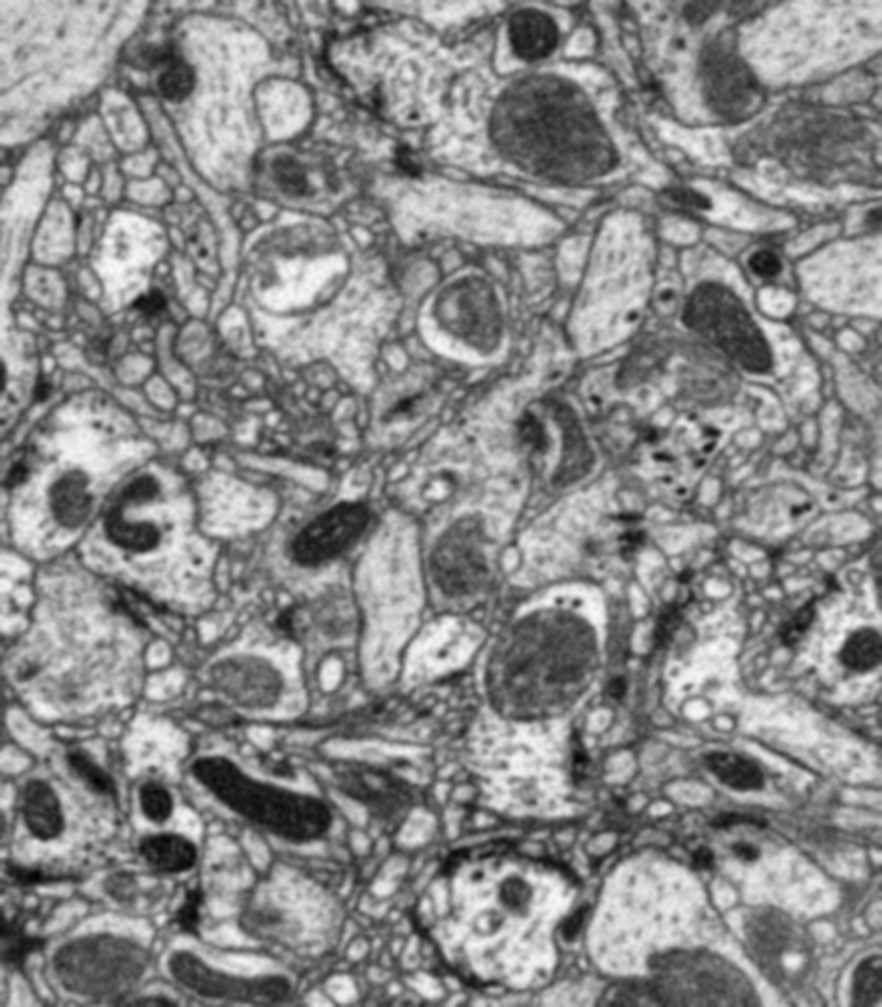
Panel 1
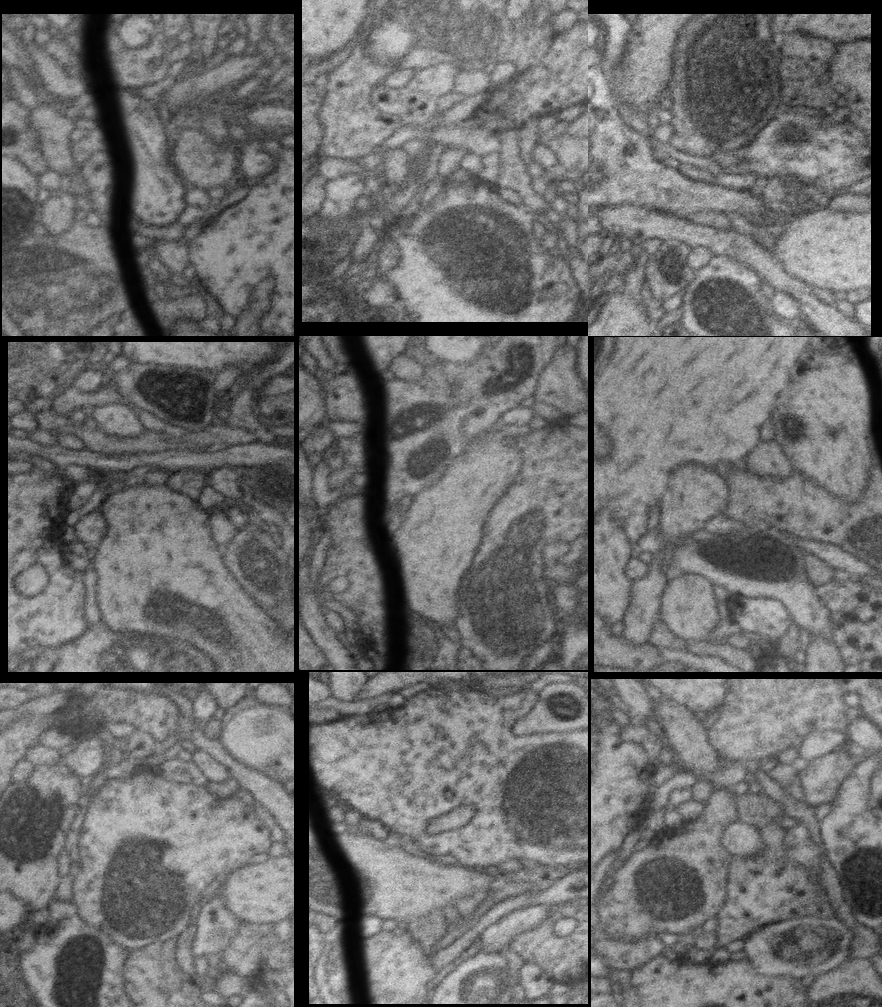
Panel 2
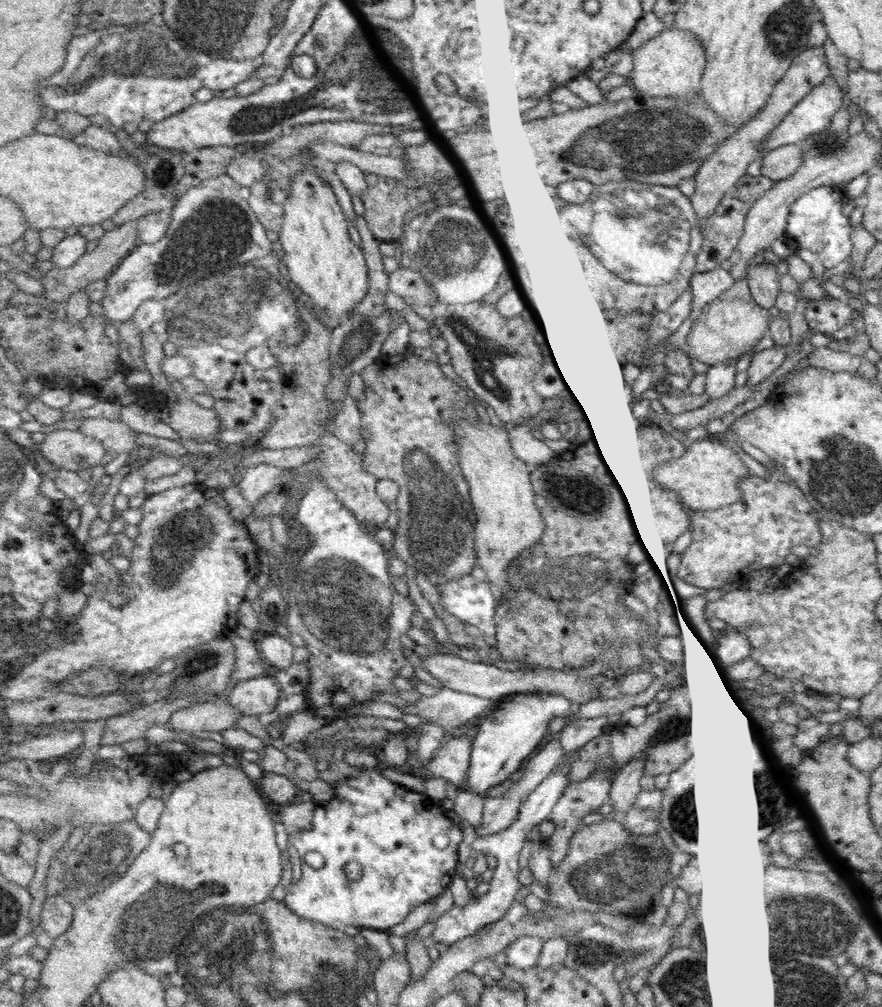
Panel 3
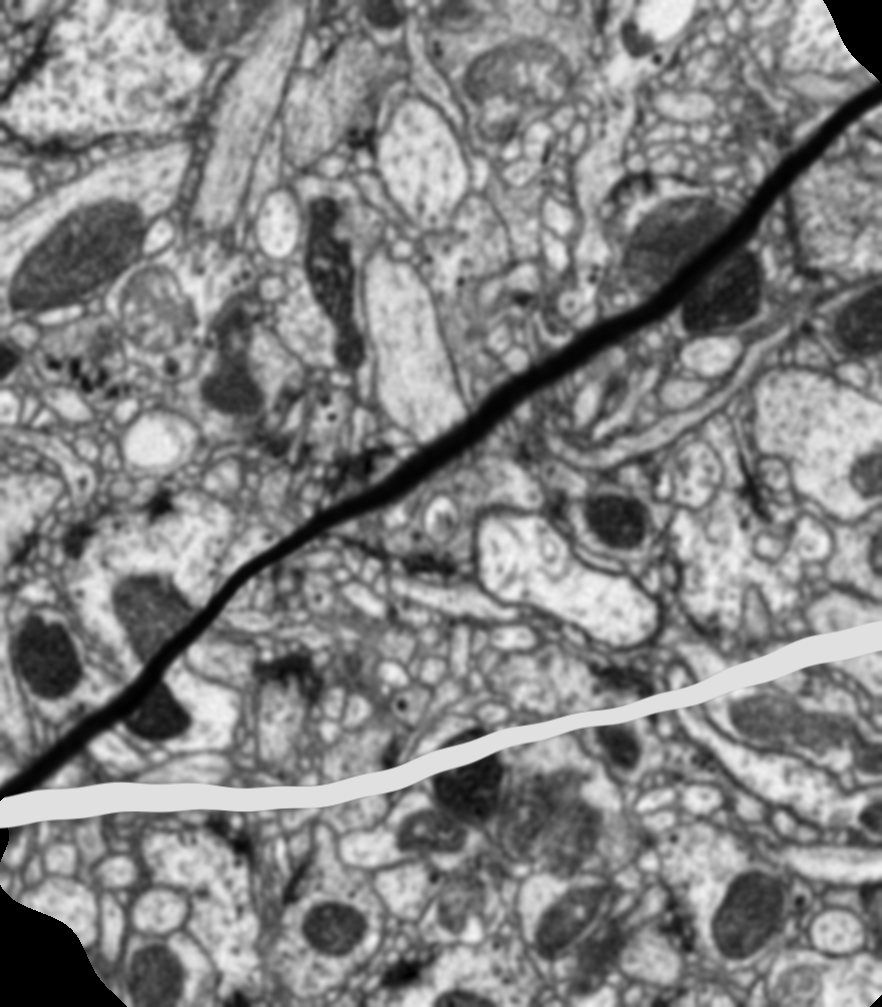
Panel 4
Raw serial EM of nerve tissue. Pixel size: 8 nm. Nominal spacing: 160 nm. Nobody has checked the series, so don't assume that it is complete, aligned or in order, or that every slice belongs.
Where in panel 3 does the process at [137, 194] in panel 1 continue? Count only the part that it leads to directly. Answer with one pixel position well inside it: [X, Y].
[779, 164]

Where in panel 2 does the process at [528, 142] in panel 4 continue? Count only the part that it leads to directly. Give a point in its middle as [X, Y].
[416, 104]

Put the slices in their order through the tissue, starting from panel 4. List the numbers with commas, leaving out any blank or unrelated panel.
4, 2, 3, 1

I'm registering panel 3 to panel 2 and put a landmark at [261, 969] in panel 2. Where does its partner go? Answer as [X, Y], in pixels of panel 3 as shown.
[737, 558]

